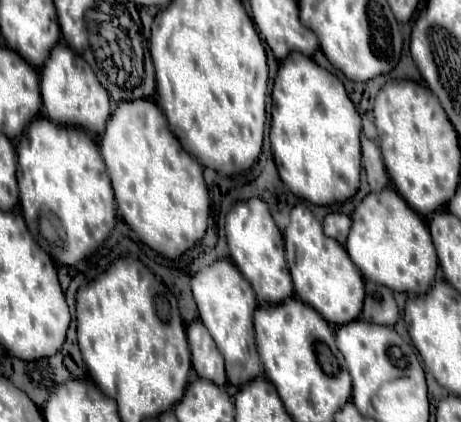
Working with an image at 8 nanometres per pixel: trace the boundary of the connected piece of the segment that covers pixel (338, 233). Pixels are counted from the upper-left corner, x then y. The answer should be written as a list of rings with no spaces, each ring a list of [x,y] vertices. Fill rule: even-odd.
[[[330,213],[324,219],[324,235],[336,239],[340,245],[344,245],[348,231],[350,231],[350,217],[342,215],[342,213]]]

